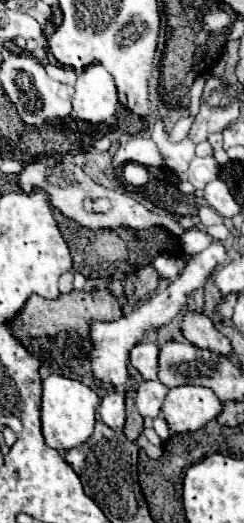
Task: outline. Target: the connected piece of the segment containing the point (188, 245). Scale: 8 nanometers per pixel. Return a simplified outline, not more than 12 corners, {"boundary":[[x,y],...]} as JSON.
{"boundary":[[185,231],[180,236],[182,249],[188,254],[195,254],[208,247],[212,238],[200,244],[197,231]]}

